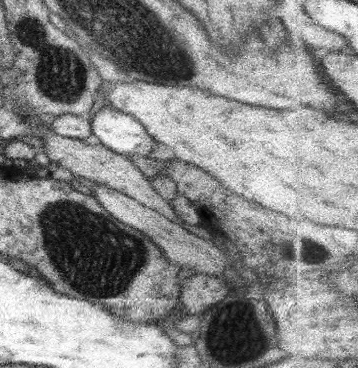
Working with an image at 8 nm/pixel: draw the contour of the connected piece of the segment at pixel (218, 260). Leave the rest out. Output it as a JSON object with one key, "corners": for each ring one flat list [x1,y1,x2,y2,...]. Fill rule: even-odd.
{"corners":[[98,183,94,184,95,187,91,191,101,207,115,220,135,229,135,231,139,231,139,233,147,237,151,244,155,244,161,250,163,257,167,261,173,265,178,265,181,269,193,270,195,275,206,274,207,276,222,278,225,265,230,263,229,255,224,249,217,248,209,240,199,239,199,237,192,235,186,229,181,228,180,225,167,221,165,217,158,215,156,211,140,205,130,197,123,195,123,193]]}

